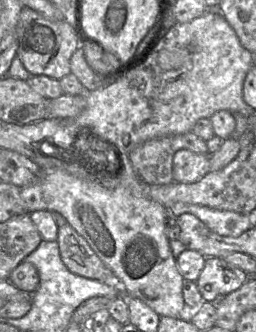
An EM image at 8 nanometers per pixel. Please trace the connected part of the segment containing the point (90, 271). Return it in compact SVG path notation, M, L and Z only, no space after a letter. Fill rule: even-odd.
M69 223L59 227L57 242L61 259L70 272L106 284L118 284L113 272Z

